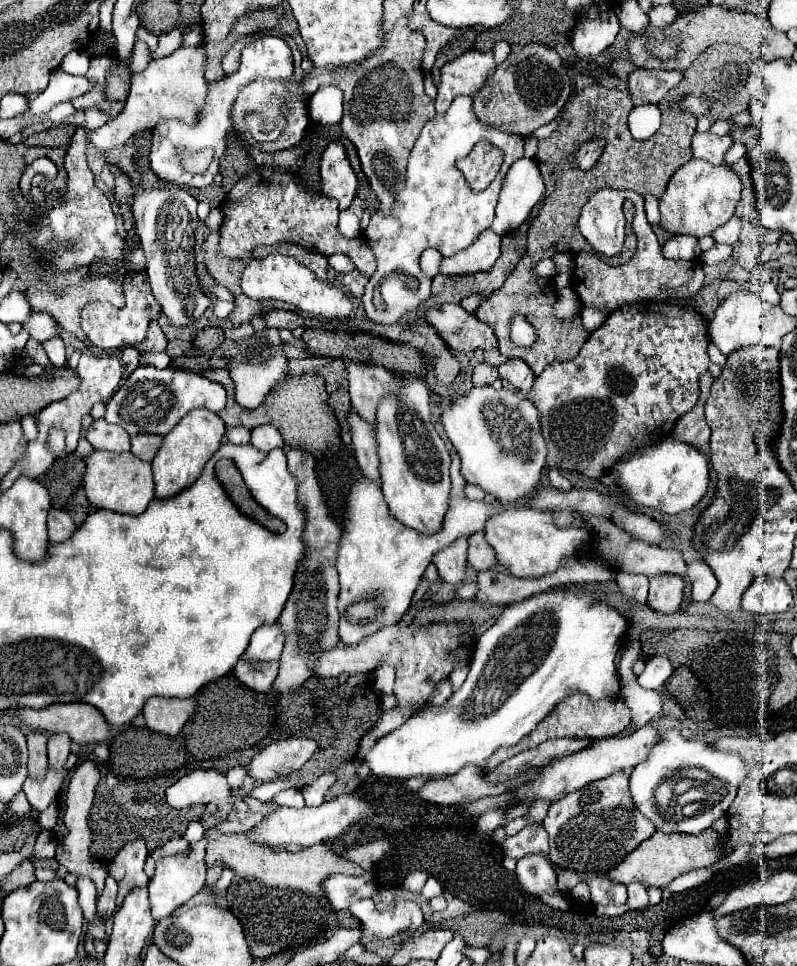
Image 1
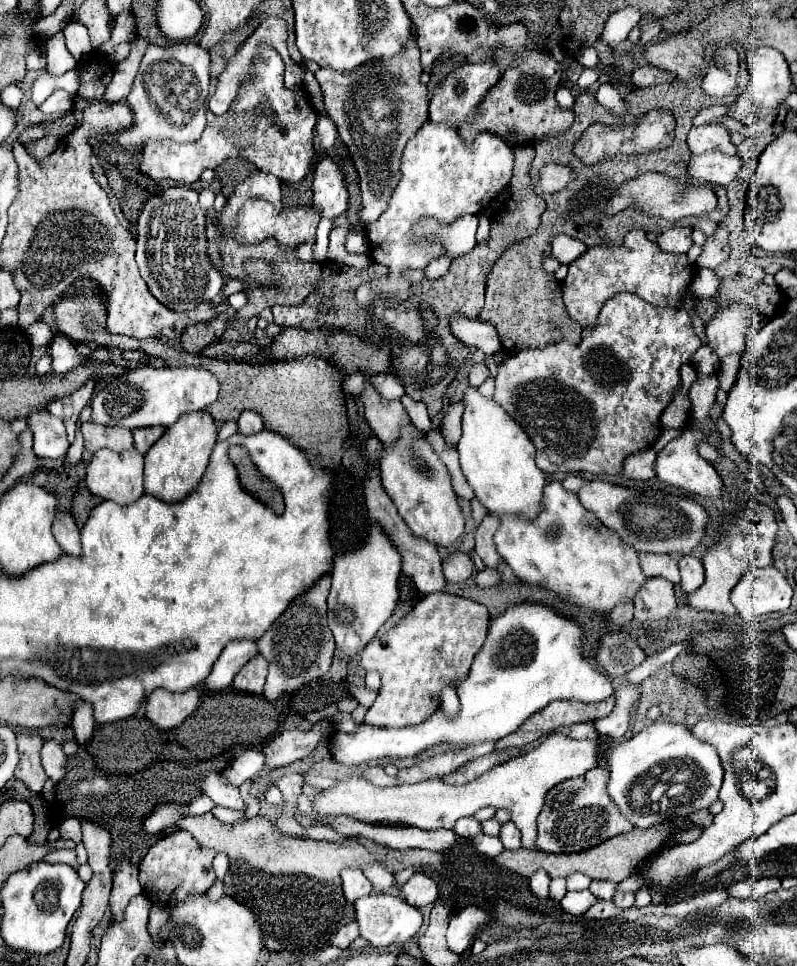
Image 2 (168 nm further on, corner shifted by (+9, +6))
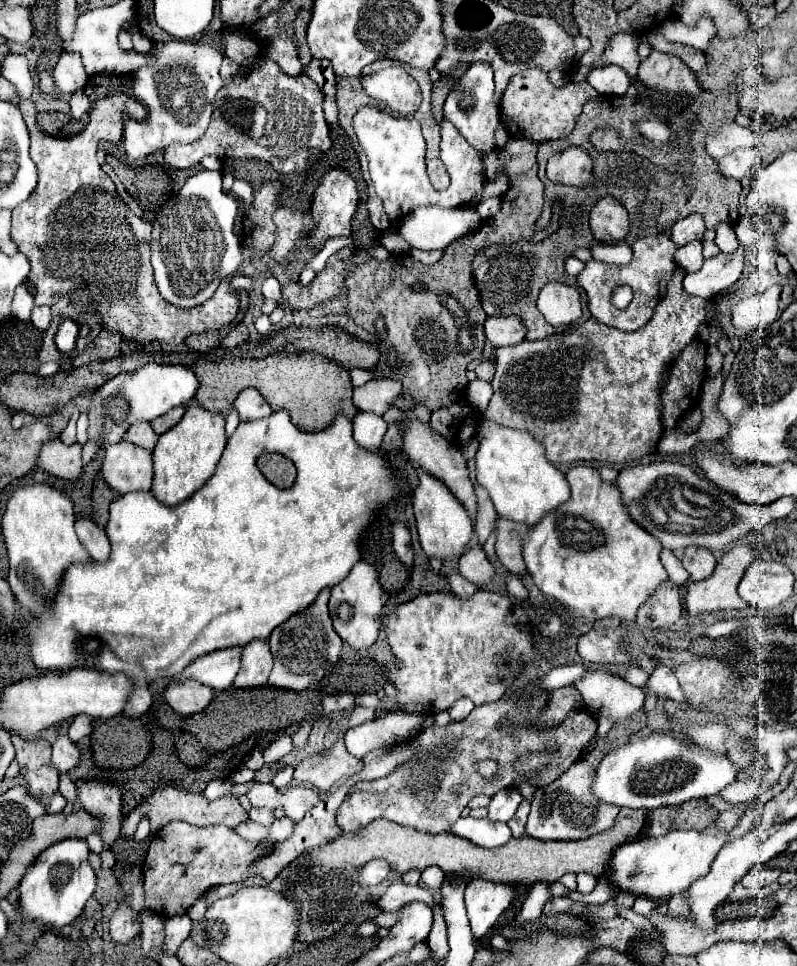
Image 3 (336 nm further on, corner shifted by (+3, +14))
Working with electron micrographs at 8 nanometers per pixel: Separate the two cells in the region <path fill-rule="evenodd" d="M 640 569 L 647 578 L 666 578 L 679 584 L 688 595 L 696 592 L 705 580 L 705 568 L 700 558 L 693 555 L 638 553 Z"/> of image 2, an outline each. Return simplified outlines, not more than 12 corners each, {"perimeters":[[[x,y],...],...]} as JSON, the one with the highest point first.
{"perimeters":[[[638,553],[647,578],[681,582],[678,556]],[[681,555],[680,587],[688,595],[705,580],[700,558]]]}

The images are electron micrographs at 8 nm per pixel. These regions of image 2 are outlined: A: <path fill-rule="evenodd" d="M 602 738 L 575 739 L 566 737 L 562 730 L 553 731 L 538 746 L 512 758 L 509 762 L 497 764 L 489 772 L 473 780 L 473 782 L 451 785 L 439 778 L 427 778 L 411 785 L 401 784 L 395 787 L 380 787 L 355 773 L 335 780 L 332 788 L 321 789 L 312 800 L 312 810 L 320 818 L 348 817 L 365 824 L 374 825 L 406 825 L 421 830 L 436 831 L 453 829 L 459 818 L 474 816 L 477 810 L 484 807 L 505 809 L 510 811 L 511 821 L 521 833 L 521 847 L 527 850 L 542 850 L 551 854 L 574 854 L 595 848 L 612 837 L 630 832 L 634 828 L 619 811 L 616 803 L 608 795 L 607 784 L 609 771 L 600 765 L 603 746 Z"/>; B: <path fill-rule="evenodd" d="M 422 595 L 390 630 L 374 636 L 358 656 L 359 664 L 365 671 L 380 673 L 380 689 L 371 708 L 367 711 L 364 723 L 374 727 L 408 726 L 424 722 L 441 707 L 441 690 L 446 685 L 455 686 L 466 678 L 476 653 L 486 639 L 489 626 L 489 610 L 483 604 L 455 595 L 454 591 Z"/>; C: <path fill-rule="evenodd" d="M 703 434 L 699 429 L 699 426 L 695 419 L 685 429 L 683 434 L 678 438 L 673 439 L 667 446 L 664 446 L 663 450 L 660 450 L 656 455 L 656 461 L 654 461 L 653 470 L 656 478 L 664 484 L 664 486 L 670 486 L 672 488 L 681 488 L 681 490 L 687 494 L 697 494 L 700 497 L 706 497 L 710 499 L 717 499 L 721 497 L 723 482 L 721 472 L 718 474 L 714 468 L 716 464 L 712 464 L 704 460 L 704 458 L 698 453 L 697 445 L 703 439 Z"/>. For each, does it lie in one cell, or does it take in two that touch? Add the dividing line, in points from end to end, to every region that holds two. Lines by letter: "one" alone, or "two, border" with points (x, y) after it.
A: two, border (599, 765), (579, 776), (556, 783), (545, 794), (536, 818), (534, 843), (537, 848)
B: one
C: one

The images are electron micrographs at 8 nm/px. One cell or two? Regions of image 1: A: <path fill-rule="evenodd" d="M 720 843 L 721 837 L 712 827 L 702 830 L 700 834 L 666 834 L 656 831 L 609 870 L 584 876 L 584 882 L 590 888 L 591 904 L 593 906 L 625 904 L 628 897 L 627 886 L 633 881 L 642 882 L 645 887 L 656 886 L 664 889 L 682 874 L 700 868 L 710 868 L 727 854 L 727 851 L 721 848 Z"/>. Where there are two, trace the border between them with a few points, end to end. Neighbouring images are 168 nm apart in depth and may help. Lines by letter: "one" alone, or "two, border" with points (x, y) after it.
A: two, border (597, 874), (609, 877), (626, 887)

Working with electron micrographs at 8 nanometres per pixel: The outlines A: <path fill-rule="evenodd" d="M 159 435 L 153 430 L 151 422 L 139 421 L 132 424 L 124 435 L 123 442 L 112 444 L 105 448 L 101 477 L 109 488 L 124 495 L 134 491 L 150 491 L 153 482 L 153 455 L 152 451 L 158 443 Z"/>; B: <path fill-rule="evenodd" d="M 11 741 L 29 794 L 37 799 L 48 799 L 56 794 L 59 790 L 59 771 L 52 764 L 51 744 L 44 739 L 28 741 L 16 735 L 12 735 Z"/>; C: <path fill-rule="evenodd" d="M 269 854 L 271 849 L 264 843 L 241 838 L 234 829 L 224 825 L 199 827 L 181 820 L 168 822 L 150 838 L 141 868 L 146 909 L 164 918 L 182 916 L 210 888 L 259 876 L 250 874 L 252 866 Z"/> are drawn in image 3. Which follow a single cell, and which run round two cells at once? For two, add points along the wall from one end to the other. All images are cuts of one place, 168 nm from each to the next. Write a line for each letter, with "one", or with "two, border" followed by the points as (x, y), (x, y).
A: two, border (123, 441), (131, 441), (151, 451)
B: one
C: one

